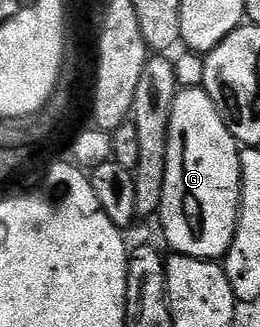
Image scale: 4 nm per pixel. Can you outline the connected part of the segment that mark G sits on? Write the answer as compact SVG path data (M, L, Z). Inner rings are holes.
M204 88L196 90L178 89L175 96L175 104L171 108L171 120L169 121L169 139L167 140L167 180L163 184L163 200L159 211L161 218L161 230L169 241L170 251L178 254L186 254L189 258L208 258L210 260L224 259L225 254L231 248L233 237L237 231L237 216L241 213L241 150L239 144L231 136L231 132L225 123L225 117L217 110L217 105L211 100L211 96Z

